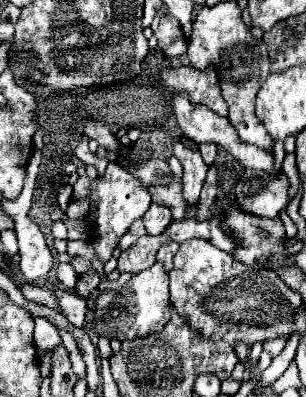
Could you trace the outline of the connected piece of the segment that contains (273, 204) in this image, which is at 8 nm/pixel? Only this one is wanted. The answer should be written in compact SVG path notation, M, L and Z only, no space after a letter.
M245 169L235 189L237 205L259 217L277 217L289 203L289 177L279 173L261 173L257 169Z

